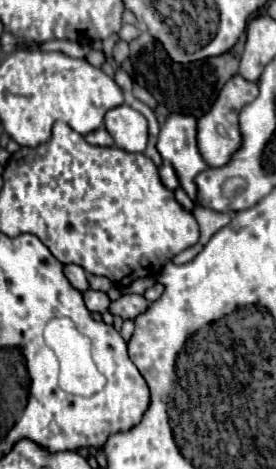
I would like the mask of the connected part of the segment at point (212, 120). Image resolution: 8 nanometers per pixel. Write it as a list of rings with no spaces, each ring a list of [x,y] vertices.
[[[241,74],[231,76],[223,90],[219,92],[215,104],[205,112],[201,118],[197,118],[197,140],[199,140],[199,152],[203,160],[207,160],[209,166],[223,166],[231,158],[231,154],[241,146],[241,134],[239,134],[239,112],[245,104],[253,102],[259,94],[259,88],[255,82],[245,80]]]

